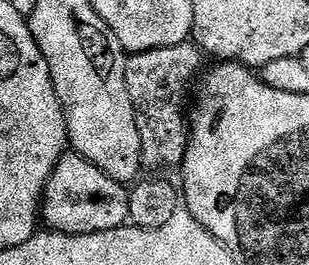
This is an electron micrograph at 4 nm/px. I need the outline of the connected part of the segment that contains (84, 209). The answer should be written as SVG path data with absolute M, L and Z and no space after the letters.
M72 150L56 163L48 185L44 188L42 220L51 231L71 236L123 228L129 223L128 193L129 189L125 185L110 178L85 156L79 156Z

